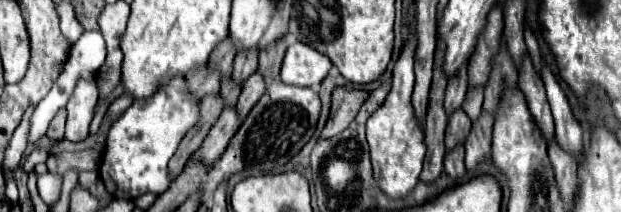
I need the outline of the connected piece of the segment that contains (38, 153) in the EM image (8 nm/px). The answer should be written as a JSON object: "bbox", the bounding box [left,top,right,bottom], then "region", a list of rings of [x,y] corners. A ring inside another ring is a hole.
{"bbox":[23,148,49,172],"region":[[[35,148],[35,150],[29,154],[27,162],[23,164],[23,170],[25,170],[25,172],[31,172],[35,164],[39,164],[39,162],[47,162],[47,158],[49,158],[47,150],[43,150],[43,148]]]}

